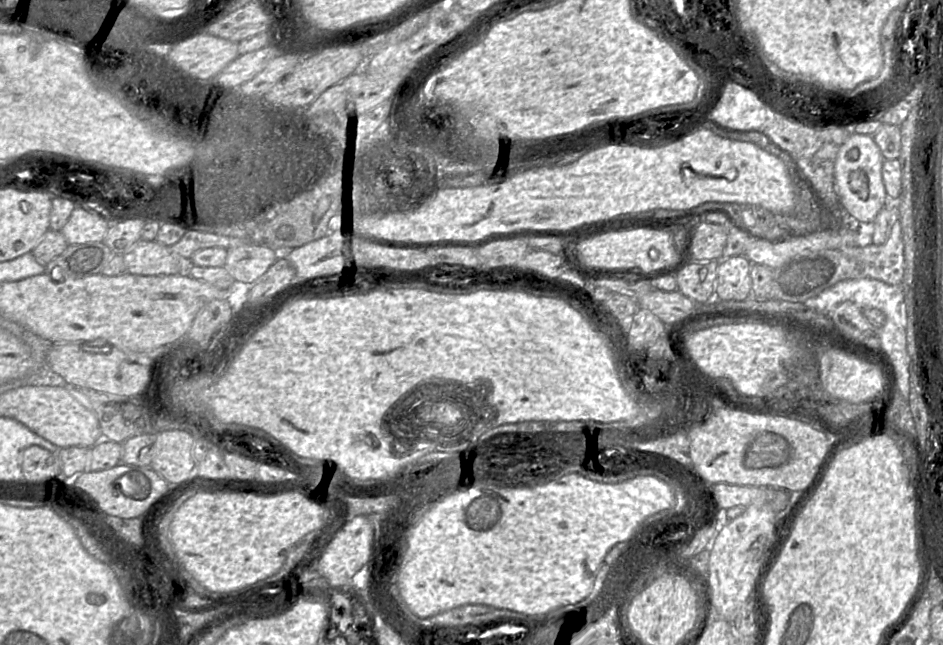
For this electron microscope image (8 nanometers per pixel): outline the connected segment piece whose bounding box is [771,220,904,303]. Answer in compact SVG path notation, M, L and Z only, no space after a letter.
M900 221L892 226L888 240L882 245L826 249L797 255L773 270L771 299L804 303L839 281L871 278L890 285L900 285L904 276L904 243Z

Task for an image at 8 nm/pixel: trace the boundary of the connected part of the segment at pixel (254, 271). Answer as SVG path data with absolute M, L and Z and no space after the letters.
M240 245L227 250L223 266L236 281L252 283L279 258L275 251L259 245Z

